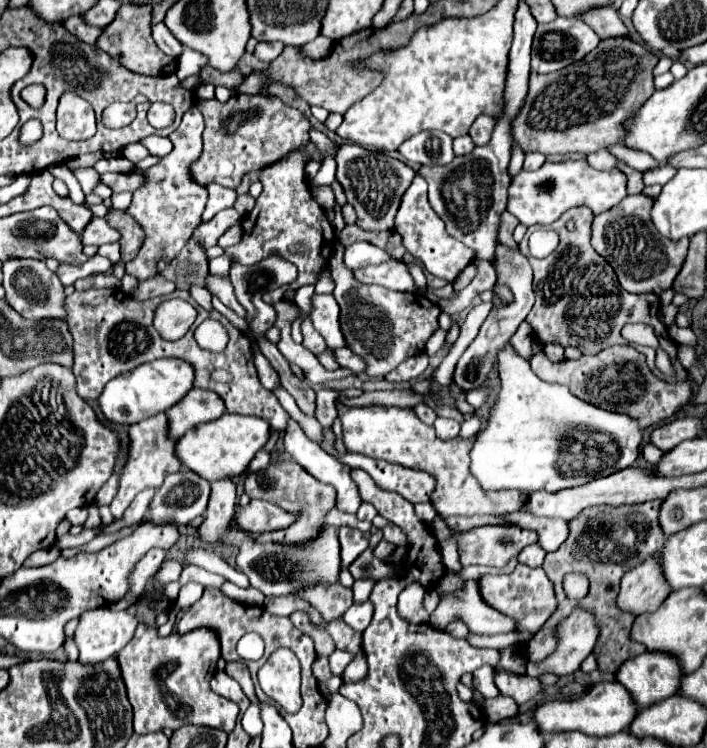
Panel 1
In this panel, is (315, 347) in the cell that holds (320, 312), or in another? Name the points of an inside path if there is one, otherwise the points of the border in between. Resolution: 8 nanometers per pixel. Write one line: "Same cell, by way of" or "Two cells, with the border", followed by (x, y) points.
Two cells, with the border (308, 319), (311, 319), (314, 329), (317, 332), (319, 332), (321, 336), (323, 336), (324, 341), (327, 343), (328, 347)

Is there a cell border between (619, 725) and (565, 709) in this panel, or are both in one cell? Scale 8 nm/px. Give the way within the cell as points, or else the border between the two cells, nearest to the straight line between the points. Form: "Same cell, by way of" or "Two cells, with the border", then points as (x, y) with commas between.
Same cell, by way of (581, 713)

